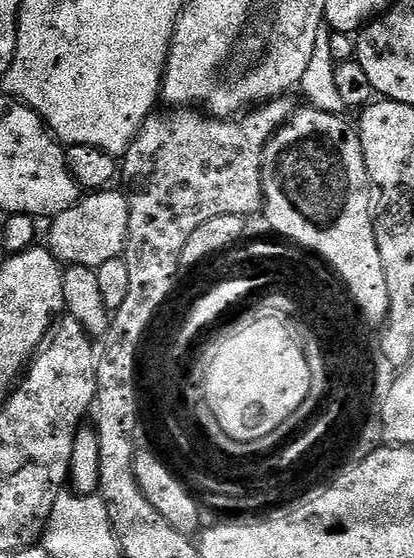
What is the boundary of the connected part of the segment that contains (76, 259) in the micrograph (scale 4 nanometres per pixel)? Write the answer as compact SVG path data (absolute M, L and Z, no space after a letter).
M94 190L83 195L77 204L53 217L50 224L51 254L63 265L84 266L97 270L104 262L122 256L128 242L128 214L130 207L125 195L115 190Z

